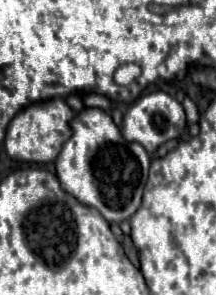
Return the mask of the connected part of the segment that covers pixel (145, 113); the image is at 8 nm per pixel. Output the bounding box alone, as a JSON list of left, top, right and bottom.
[121,91,187,153]

